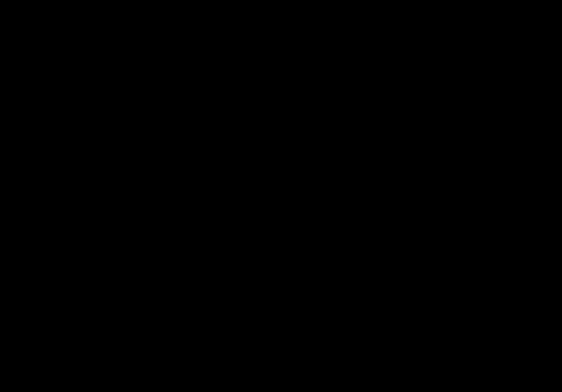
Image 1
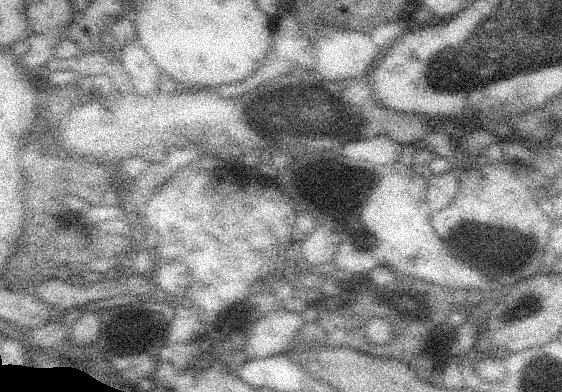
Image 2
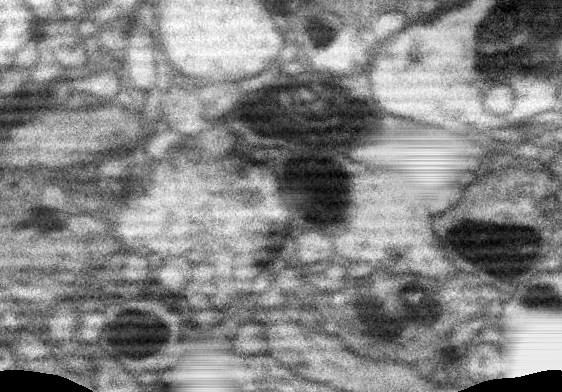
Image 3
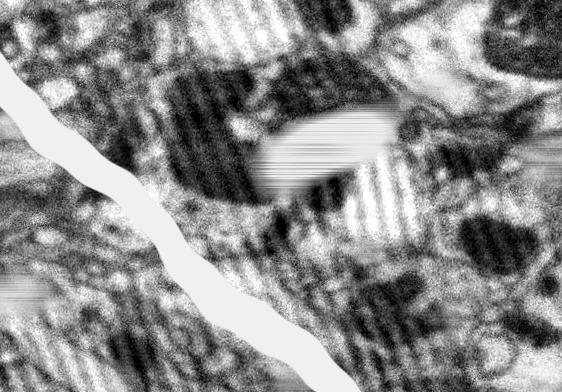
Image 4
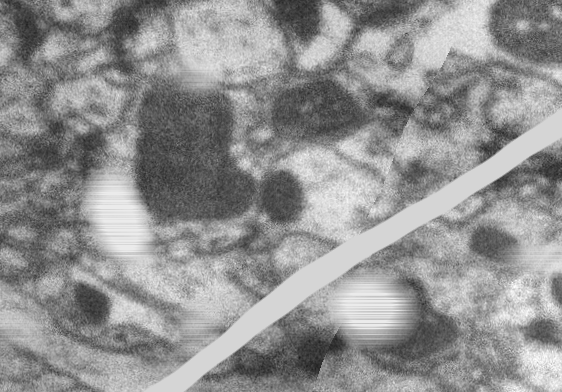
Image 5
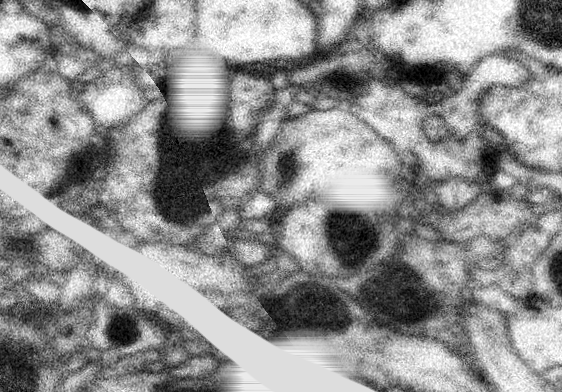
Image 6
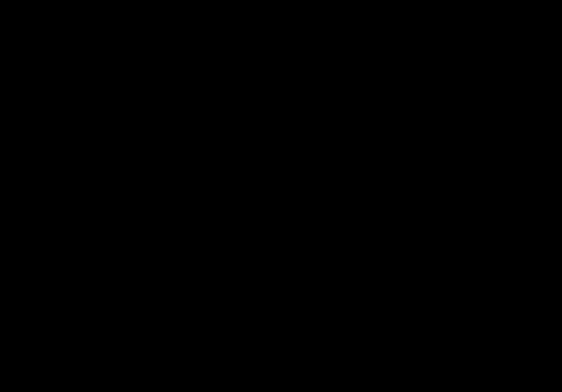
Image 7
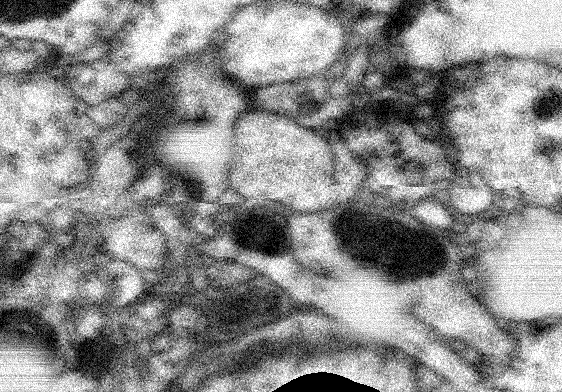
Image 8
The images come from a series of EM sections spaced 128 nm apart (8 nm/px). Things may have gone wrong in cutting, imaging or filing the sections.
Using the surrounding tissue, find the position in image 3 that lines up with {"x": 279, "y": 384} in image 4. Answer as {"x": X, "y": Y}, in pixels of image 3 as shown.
{"x": 293, "y": 368}

